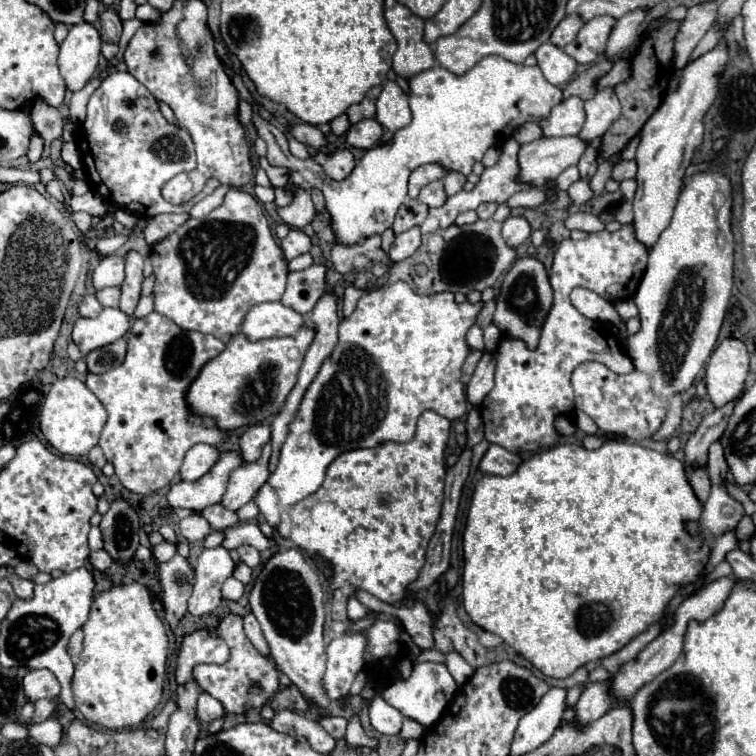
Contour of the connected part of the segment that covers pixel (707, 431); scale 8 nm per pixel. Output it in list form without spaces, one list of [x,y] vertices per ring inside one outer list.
[[[735,402],[723,406],[723,408],[715,408],[709,416],[705,416],[699,424],[699,428],[691,434],[691,438],[685,444],[685,464],[689,468],[707,466],[707,450],[713,442],[717,442],[723,434],[723,430],[727,428],[731,410],[733,410]]]

